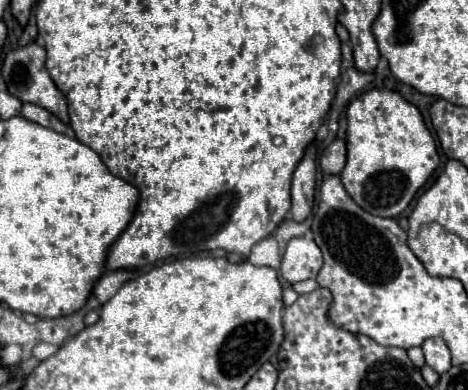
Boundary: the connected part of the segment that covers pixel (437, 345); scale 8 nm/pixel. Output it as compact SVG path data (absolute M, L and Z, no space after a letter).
M431 337L423 345L423 355L429 367L433 367L437 373L445 373L451 367L451 353L443 339Z

